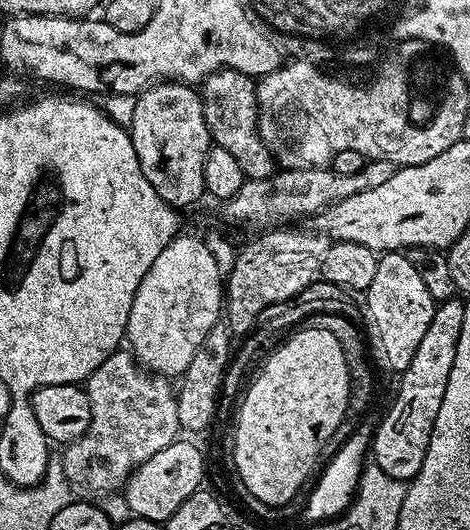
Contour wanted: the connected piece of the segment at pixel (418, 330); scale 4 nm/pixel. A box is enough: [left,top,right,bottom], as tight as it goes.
[365,251,437,374]

